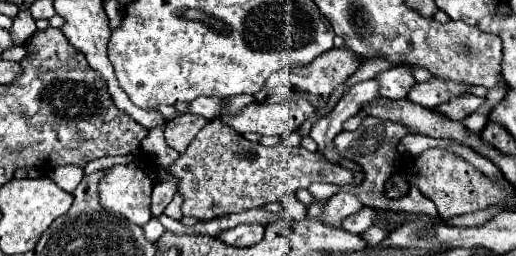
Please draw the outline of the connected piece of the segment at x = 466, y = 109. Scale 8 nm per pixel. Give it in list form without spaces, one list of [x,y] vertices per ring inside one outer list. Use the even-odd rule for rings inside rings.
[[[462,95],[462,97],[454,97],[438,107],[434,107],[432,111],[440,113],[440,115],[446,115],[448,119],[454,119],[454,121],[462,121],[464,117],[468,117],[472,111],[476,111],[486,99],[484,97],[474,97],[474,95]]]

